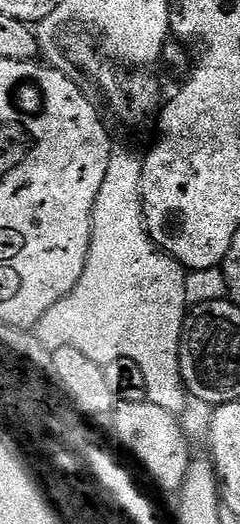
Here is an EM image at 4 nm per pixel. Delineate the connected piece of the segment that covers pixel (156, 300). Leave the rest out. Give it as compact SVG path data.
M112 148L109 171L105 171L105 183L101 183L101 191L97 191L97 203L93 207L91 242L89 243L89 255L85 263L85 271L81 271L81 279L77 279L77 287L73 287L73 291L69 295L65 295L53 307L49 307L49 311L45 311L45 315L41 315L41 319L33 327L33 333L39 336L40 343L48 351L63 349L68 345L77 351L81 351L86 357L93 359L93 363L97 363L98 365L105 366L117 359L133 359L133 363L137 363L137 367L141 367L141 371L145 374L147 400L153 402L153 404L157 404L162 410L178 415L183 412L185 399L188 395L187 384L183 381L181 363L179 362L179 344L183 338L183 322L187 320L189 312L189 302L186 297L186 279L188 274L185 272L183 266L178 261L174 261L168 253L164 253L149 235L147 224L143 218L143 196L141 195L142 170L143 157L140 154L135 154L131 149Z

